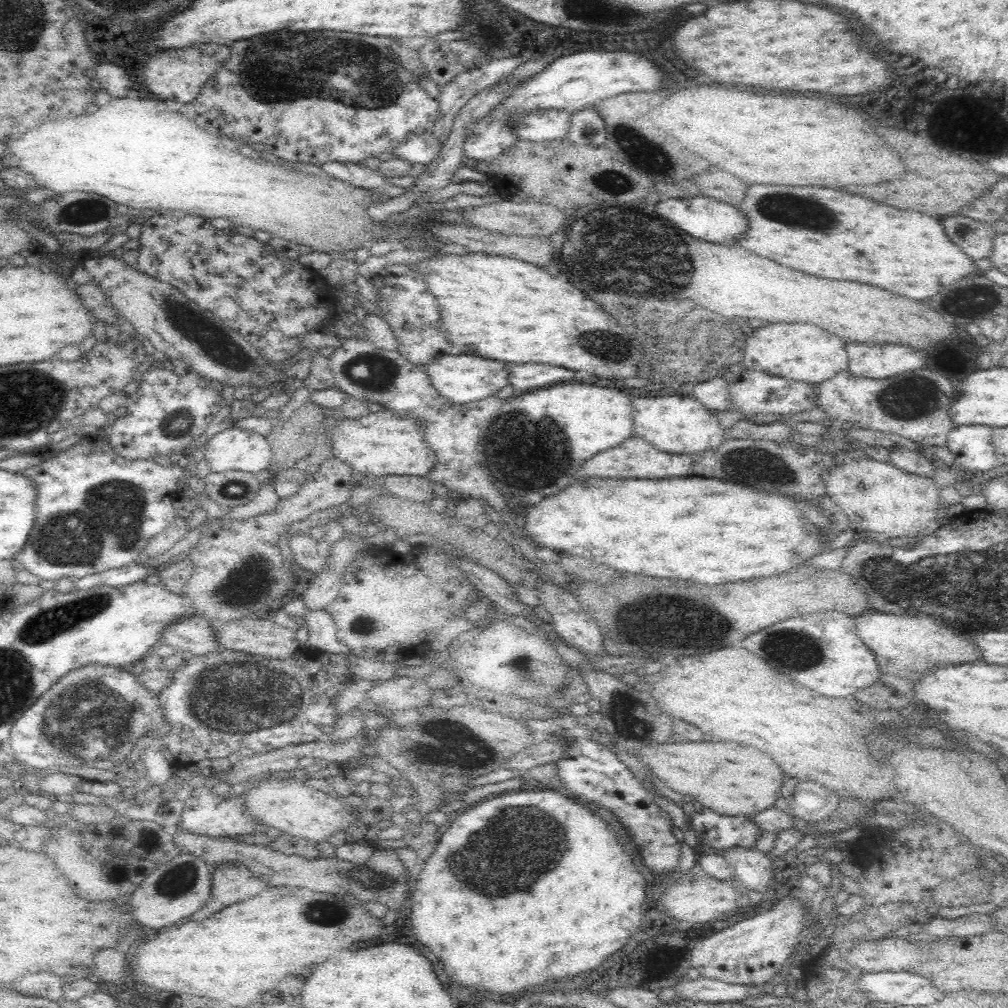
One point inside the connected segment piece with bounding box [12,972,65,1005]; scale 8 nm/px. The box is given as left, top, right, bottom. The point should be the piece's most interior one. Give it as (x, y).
(45, 985)

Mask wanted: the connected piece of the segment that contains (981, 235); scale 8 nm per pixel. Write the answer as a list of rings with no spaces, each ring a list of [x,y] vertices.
[[[950,216],[942,220],[946,236],[972,260],[989,258],[992,254],[992,242],[996,236],[993,224],[978,222],[968,216]]]

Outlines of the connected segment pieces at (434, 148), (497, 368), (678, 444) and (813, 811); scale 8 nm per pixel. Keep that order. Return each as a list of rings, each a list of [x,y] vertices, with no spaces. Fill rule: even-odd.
[[[433,133],[411,136],[394,151],[393,158],[402,159],[412,164],[427,165],[440,153],[440,141]]]
[[[446,354],[432,360],[422,368],[432,382],[430,385],[440,392],[444,398],[458,405],[493,396],[500,388],[504,388],[508,384],[508,372],[502,364],[490,362],[490,360],[484,360],[484,358],[474,358],[474,356],[468,356],[468,354]]]
[[[658,396],[658,398],[632,398],[634,410],[634,436],[650,442],[656,450],[668,454],[689,454],[693,457],[710,448],[718,448],[724,441],[726,420],[706,410],[694,398],[684,396]]]
[[[800,782],[794,792],[794,800],[789,804],[791,814],[804,820],[820,820],[838,806],[836,792],[822,788],[818,782]]]

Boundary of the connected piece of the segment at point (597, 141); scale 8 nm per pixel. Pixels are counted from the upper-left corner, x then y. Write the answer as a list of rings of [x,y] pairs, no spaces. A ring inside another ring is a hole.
[[[592,110],[574,112],[572,122],[564,134],[563,141],[570,141],[575,146],[600,145],[606,142],[606,130],[602,118]]]

